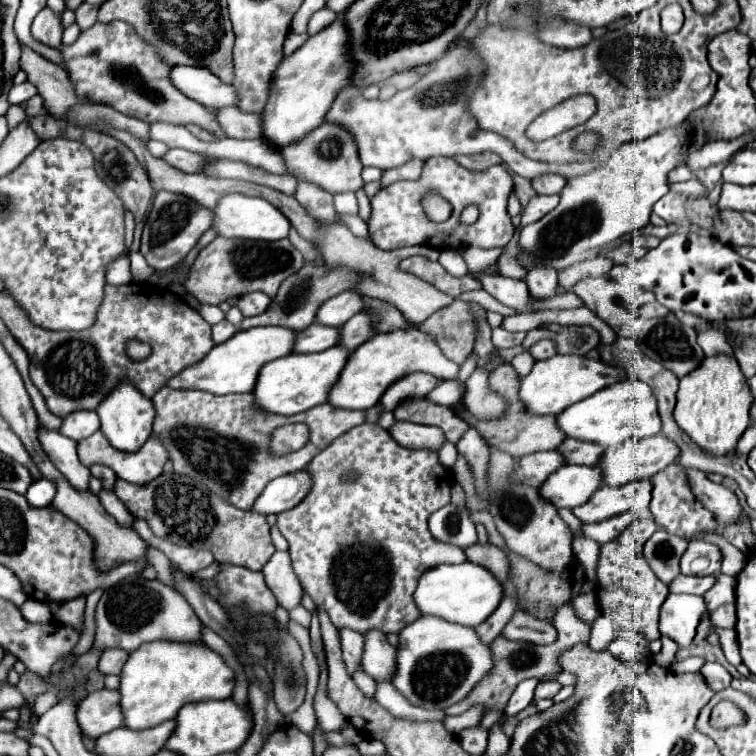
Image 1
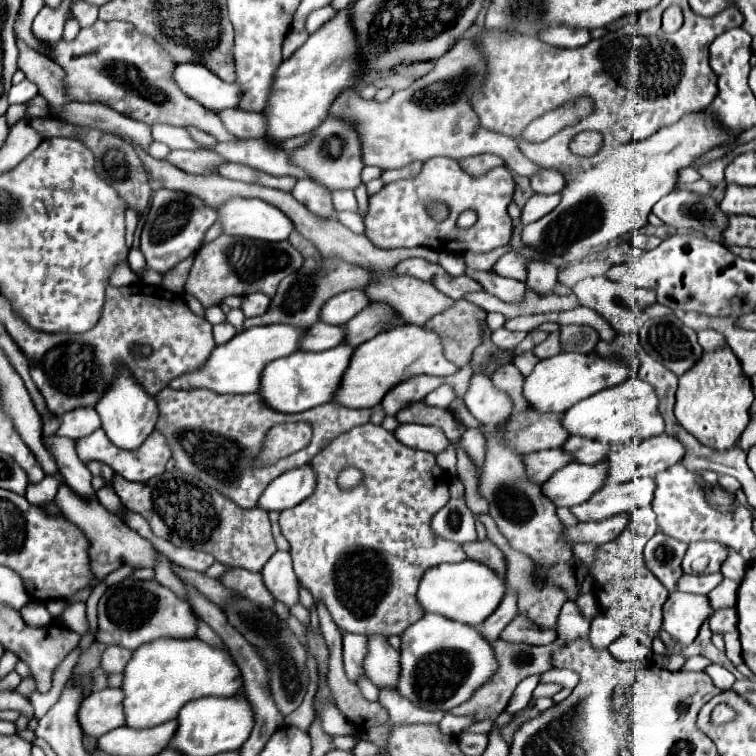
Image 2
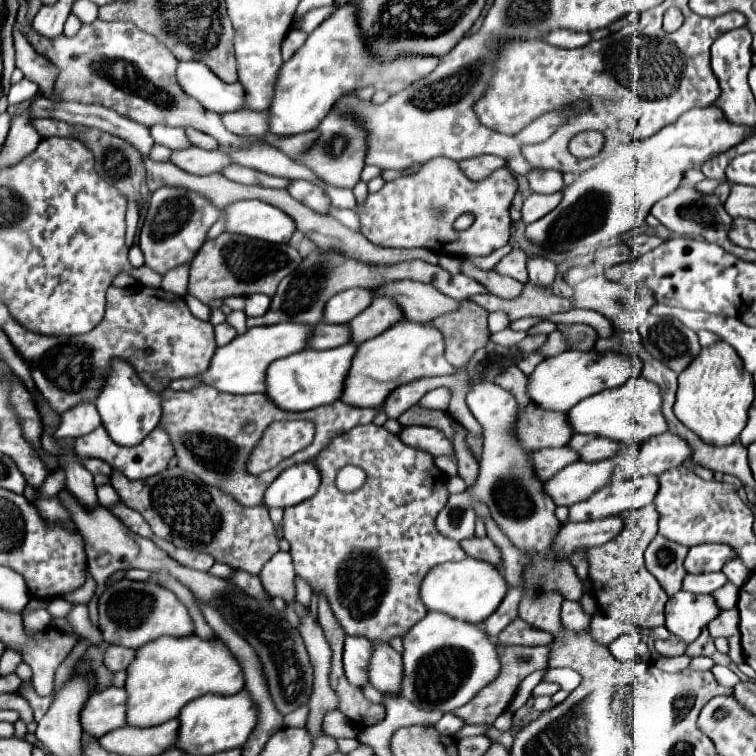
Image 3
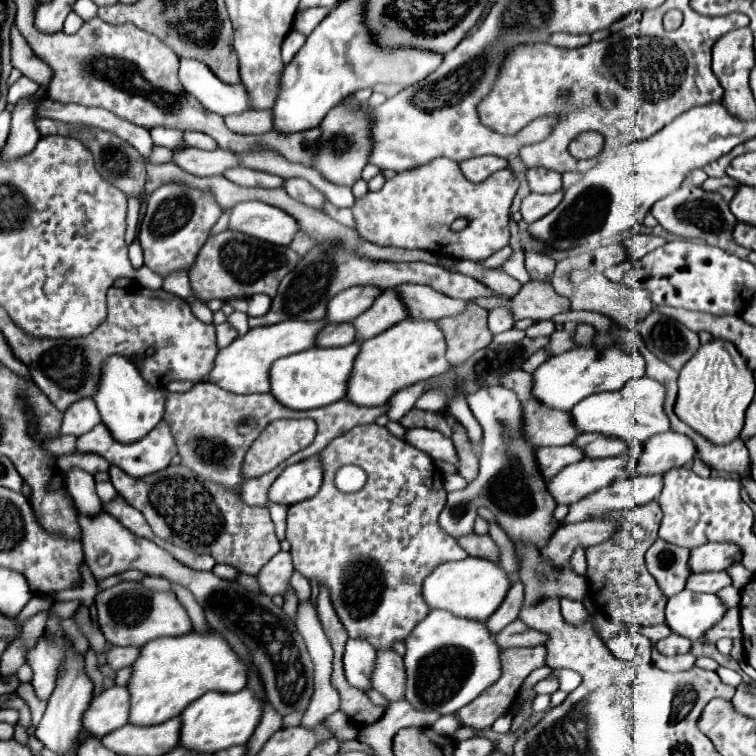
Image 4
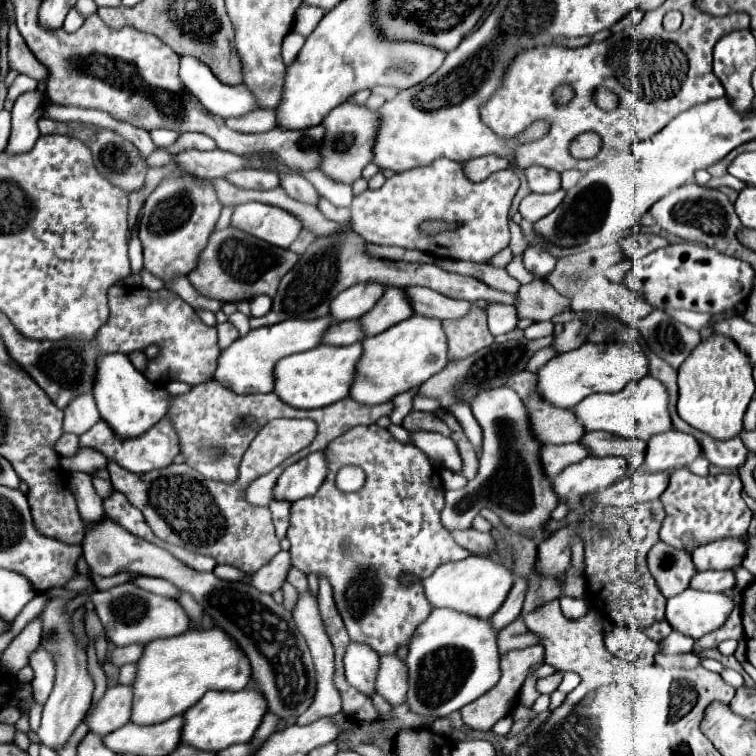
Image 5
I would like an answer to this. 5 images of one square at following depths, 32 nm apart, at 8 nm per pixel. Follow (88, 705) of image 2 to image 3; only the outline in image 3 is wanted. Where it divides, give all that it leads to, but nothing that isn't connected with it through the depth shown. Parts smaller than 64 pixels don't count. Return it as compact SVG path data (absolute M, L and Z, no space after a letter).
M106 688L102 692L92 692L88 704L82 710L82 728L94 738L126 724L126 690L124 688Z

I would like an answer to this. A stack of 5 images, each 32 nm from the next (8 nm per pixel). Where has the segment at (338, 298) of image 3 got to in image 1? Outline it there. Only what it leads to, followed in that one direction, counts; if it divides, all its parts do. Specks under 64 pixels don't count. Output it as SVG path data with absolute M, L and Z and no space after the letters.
M346 290L330 300L326 300L318 314L316 314L316 322L326 324L326 326L338 326L342 328L346 320L350 320L354 314L358 314L364 308L364 298L360 292L356 290Z

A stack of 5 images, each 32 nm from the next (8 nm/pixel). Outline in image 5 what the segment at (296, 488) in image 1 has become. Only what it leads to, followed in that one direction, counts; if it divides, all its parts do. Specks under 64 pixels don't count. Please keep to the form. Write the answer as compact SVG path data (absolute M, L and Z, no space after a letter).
M324 450L304 456L296 464L288 466L276 482L274 500L296 502L300 498L316 494L328 474L328 460Z

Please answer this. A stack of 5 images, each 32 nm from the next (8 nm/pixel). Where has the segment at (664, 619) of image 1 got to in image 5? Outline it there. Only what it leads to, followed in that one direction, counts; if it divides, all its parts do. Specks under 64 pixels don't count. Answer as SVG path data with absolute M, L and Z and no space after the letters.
M688 588L668 600L666 620L670 626L694 640L718 630L730 616L734 604L724 592L702 592Z

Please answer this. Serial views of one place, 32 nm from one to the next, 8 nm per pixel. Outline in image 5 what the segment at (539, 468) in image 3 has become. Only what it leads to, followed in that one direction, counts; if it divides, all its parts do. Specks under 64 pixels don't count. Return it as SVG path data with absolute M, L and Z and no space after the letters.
M580 442L572 444L546 444L542 448L542 466L548 478L556 478L566 466L576 464L588 456L588 448Z

